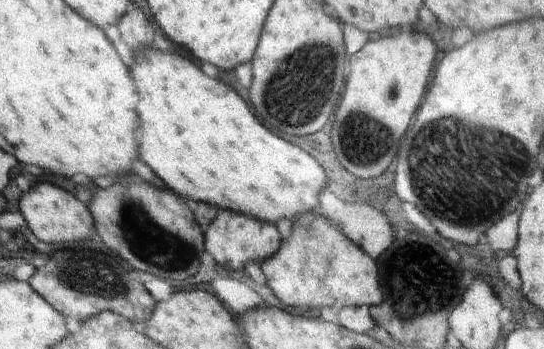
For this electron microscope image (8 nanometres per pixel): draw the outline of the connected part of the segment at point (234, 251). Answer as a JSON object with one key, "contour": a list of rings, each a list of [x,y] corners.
{"contour":[[[225,209],[219,211],[219,215],[213,219],[213,223],[207,228],[207,233],[204,233],[204,240],[205,249],[217,263],[217,268],[229,274],[232,272],[233,275],[245,271],[249,263],[263,264],[268,259],[273,259],[275,251],[279,251],[279,245],[283,242],[275,225]]]}

